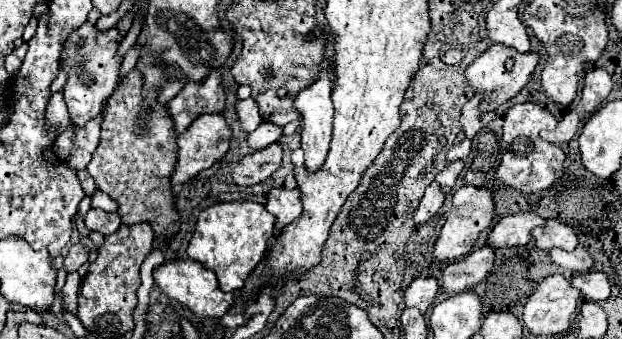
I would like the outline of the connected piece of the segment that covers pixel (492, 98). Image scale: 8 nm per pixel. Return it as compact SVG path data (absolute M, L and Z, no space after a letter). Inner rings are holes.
M493 44L493 46L487 48L477 60L473 60L473 62L467 66L467 70L463 72L463 76L465 76L465 80L469 82L469 86L473 88L473 92L483 98L483 102L479 104L479 112L493 112L493 110L497 110L501 104L505 104L509 98L513 98L513 96L529 82L529 76L531 76L531 72L535 70L537 62L539 62L539 54L533 54L533 52L521 54L521 52L511 50L511 48L503 46L503 44ZM509 58L513 60L511 70L507 70L507 66L505 66L505 62L507 62Z

